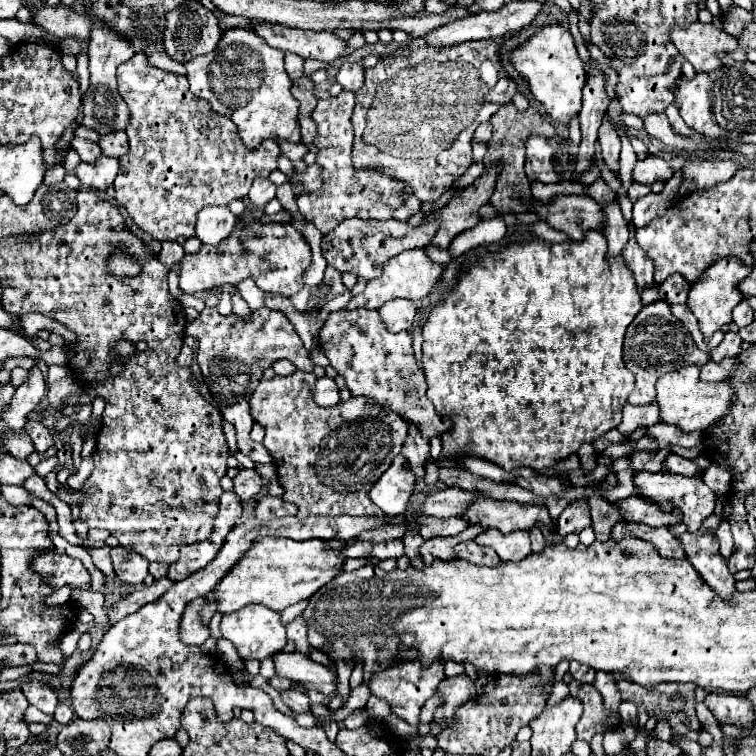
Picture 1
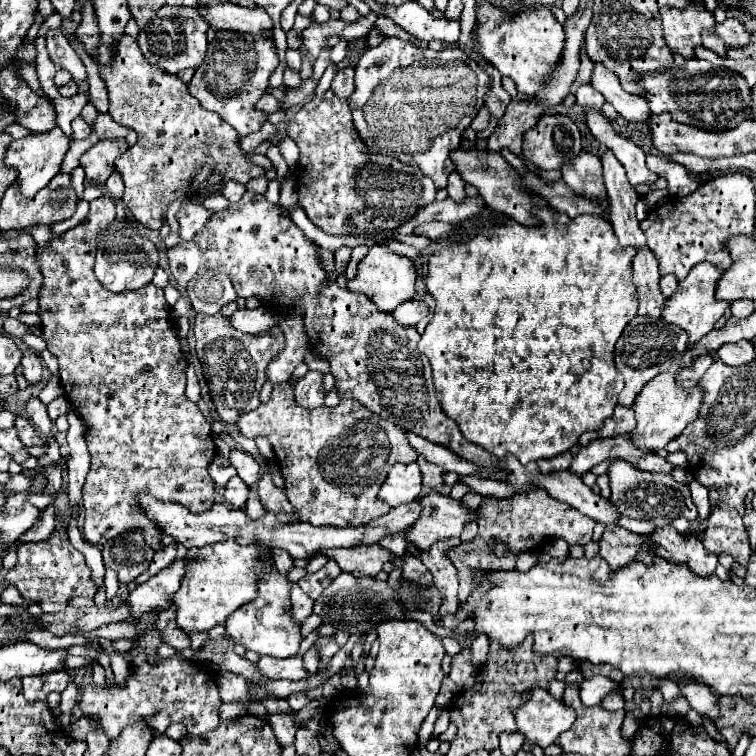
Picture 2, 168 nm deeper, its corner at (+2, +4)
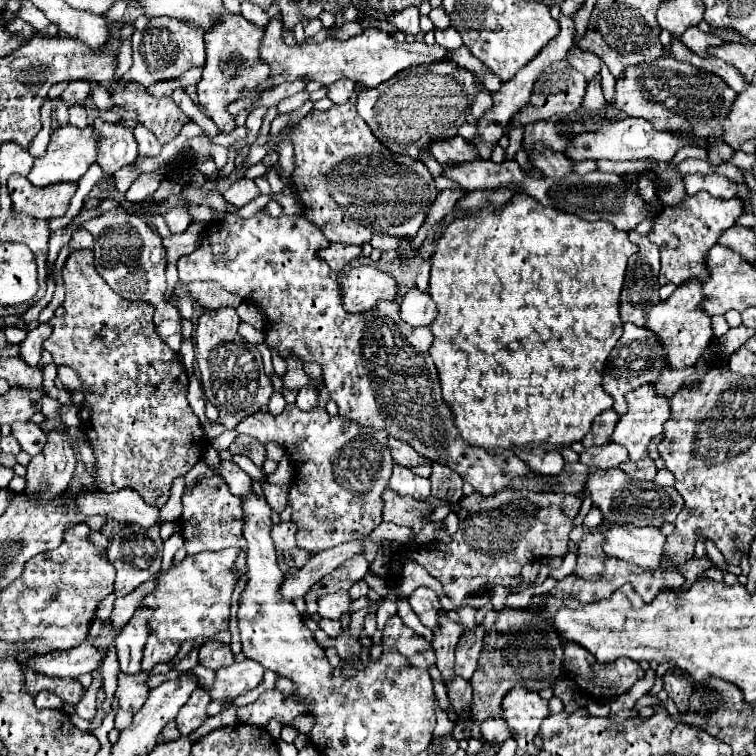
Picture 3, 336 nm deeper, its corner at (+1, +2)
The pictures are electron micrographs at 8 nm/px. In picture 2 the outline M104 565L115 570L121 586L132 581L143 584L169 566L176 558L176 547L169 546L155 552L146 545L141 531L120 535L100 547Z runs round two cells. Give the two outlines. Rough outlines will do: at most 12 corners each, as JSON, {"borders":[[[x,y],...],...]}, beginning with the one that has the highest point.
{"borders":[[[141,531],[100,549],[122,587],[147,571],[155,553]],[[170,545],[155,552],[147,571],[135,580],[143,584],[176,558]]]}

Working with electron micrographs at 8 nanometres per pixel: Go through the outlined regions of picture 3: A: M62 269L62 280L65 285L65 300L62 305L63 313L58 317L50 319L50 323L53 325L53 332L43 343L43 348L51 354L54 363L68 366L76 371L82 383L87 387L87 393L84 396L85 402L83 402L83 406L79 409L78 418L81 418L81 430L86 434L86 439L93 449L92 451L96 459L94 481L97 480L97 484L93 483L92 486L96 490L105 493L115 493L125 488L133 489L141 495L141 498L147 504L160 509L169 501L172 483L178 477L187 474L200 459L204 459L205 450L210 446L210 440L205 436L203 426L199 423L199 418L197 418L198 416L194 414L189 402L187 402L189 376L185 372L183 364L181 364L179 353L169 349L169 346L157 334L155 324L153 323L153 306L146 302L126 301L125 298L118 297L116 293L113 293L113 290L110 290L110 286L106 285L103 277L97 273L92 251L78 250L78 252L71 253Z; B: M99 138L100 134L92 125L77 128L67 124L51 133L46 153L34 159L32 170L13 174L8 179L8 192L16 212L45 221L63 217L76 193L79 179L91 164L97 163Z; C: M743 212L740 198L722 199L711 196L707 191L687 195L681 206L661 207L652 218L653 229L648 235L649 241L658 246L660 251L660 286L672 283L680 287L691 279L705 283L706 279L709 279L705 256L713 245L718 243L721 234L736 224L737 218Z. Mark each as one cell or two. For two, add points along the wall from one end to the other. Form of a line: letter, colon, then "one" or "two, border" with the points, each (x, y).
A: one
B: two, border (25, 174), (34, 185), (39, 187), (58, 181), (74, 181), (76, 183)
C: one

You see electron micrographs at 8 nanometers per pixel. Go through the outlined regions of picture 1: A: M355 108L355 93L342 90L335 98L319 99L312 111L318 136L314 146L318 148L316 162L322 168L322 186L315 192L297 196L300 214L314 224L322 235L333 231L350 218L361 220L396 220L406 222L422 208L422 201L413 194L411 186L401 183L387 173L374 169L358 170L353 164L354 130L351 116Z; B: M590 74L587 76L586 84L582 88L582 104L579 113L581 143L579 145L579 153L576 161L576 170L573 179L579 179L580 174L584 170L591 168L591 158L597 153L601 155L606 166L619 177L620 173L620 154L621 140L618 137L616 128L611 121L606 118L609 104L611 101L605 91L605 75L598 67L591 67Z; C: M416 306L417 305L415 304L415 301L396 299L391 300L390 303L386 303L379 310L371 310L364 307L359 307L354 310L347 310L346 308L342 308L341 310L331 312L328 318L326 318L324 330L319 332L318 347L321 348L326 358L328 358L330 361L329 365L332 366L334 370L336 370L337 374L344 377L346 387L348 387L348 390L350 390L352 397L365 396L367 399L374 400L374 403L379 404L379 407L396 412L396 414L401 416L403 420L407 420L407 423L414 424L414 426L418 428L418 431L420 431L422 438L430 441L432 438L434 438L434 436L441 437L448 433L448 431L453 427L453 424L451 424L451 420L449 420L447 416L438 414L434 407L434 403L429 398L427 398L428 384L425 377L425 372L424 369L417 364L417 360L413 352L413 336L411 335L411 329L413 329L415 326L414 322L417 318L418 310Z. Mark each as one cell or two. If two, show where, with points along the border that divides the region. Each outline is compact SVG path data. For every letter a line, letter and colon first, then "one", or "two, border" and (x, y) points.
A: one
B: two, border (605, 117), (598, 128), (597, 152)
C: two, border (379, 310), (379, 316), (390, 330), (395, 332), (402, 330), (410, 331)

